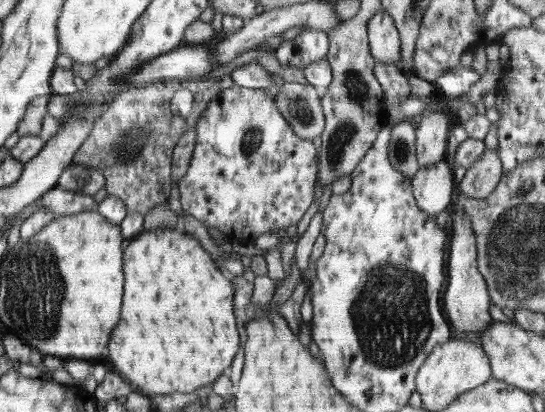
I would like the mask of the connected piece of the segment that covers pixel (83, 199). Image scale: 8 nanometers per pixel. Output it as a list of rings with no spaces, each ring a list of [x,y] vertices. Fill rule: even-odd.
[[[56,185],[41,195],[39,207],[49,209],[56,218],[60,218],[83,211],[94,211],[96,205],[92,195],[68,191]]]

